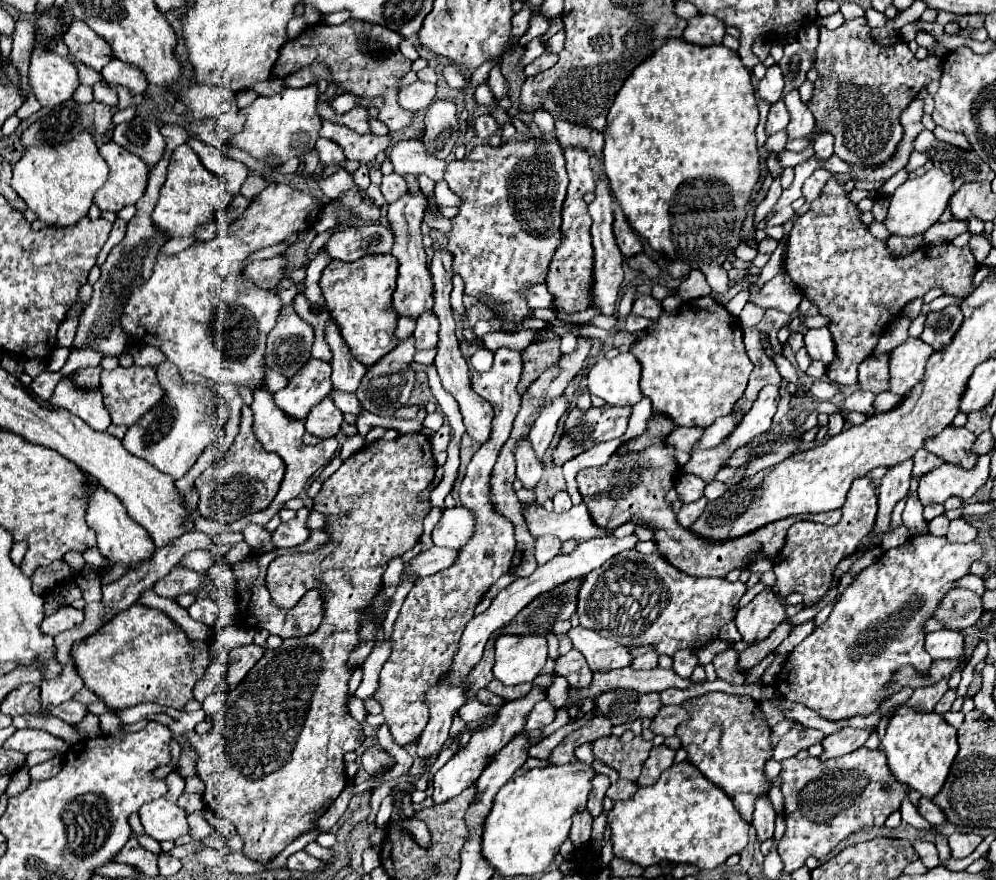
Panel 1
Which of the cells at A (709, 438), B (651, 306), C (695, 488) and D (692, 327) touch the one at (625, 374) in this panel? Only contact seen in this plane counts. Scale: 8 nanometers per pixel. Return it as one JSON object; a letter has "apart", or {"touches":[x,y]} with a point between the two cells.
{"A":"apart","B":"apart","C":"apart","D":{"touches":[640,371]}}

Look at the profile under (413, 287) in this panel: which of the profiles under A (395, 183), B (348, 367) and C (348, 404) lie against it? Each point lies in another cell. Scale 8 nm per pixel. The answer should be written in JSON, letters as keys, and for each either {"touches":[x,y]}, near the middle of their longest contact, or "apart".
{"A":{"touches":[399,198]},"B":"apart","C":"apart"}

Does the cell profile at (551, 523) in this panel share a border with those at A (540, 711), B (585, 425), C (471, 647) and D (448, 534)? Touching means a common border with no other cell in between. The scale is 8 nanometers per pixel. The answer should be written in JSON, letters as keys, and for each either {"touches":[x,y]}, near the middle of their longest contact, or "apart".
{"A":"apart","B":"apart","C":{"touches":[594,538]},"D":"apart"}

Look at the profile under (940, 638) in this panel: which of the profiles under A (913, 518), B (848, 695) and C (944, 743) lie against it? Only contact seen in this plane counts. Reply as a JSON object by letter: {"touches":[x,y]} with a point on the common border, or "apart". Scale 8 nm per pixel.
{"A":"apart","B":{"touches":[925,648]},"C":"apart"}

